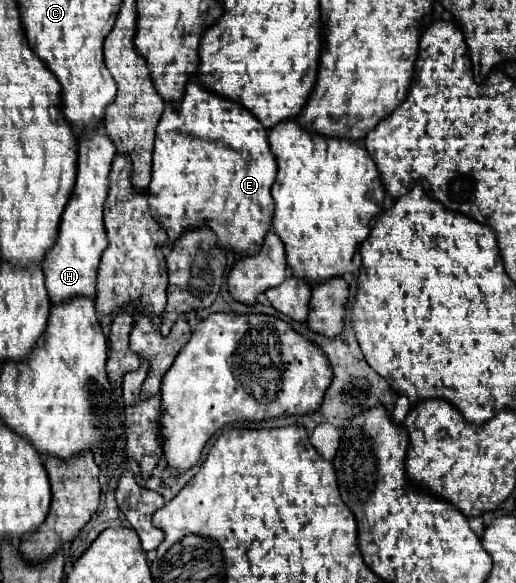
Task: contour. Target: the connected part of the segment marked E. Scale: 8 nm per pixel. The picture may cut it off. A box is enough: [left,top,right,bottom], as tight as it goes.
[148,76,278,254]

